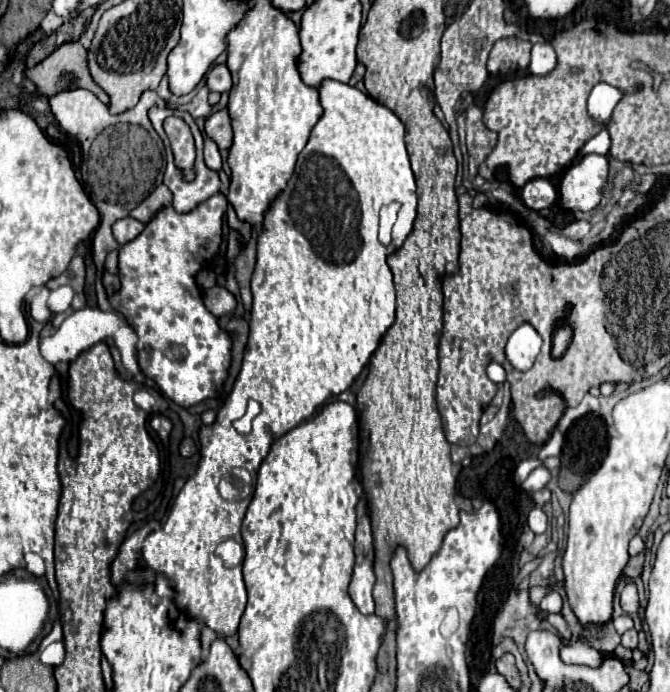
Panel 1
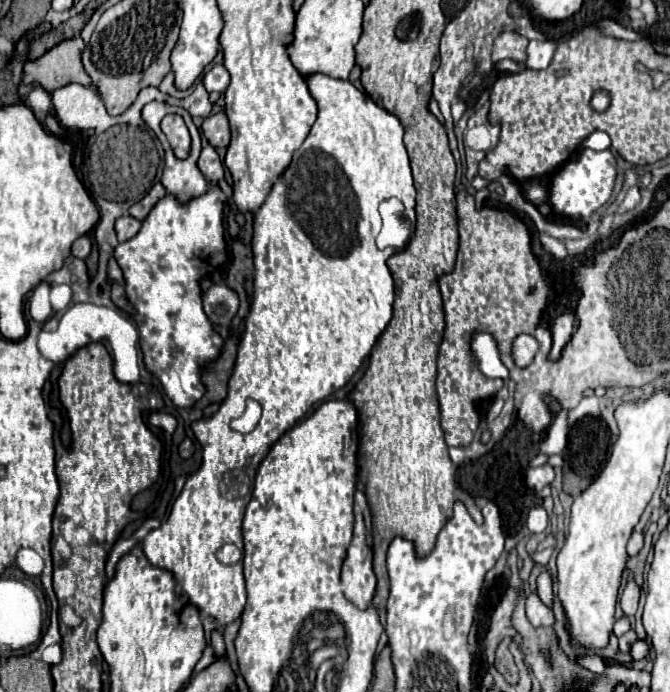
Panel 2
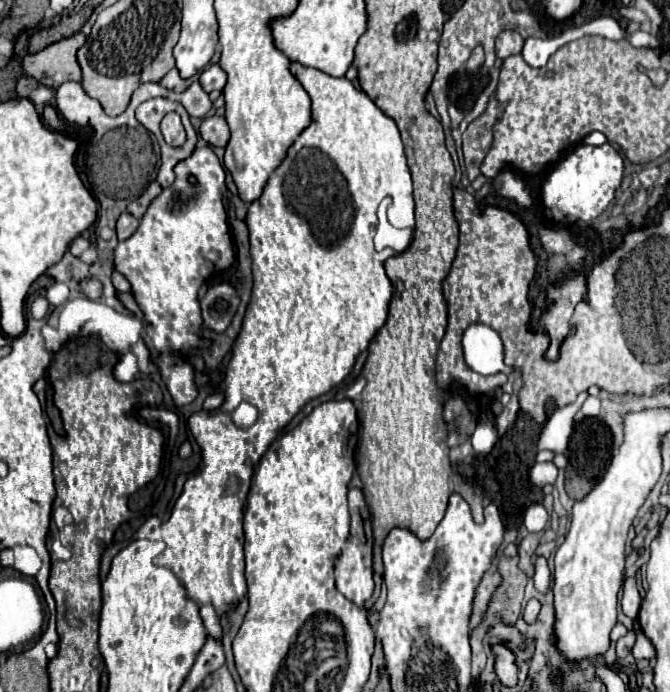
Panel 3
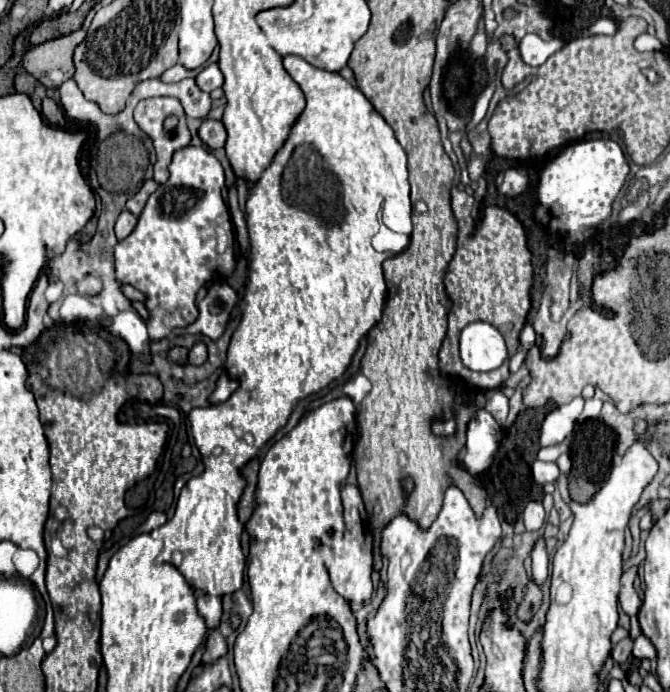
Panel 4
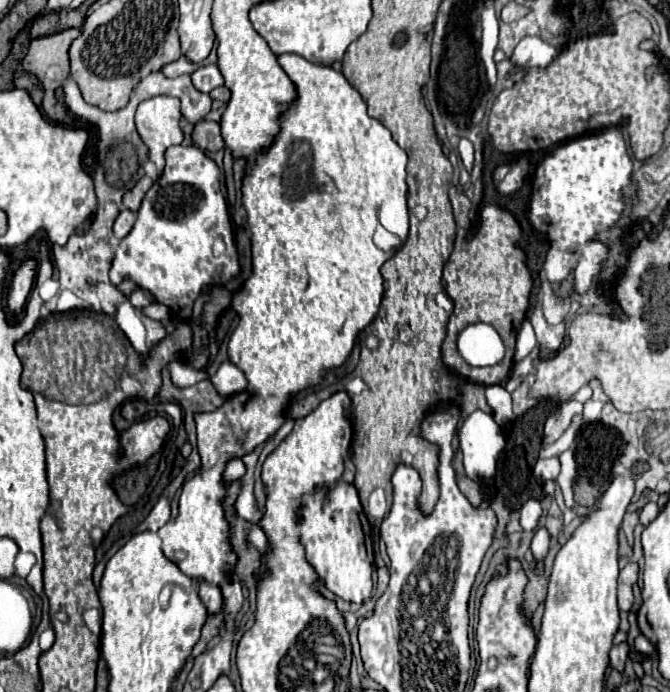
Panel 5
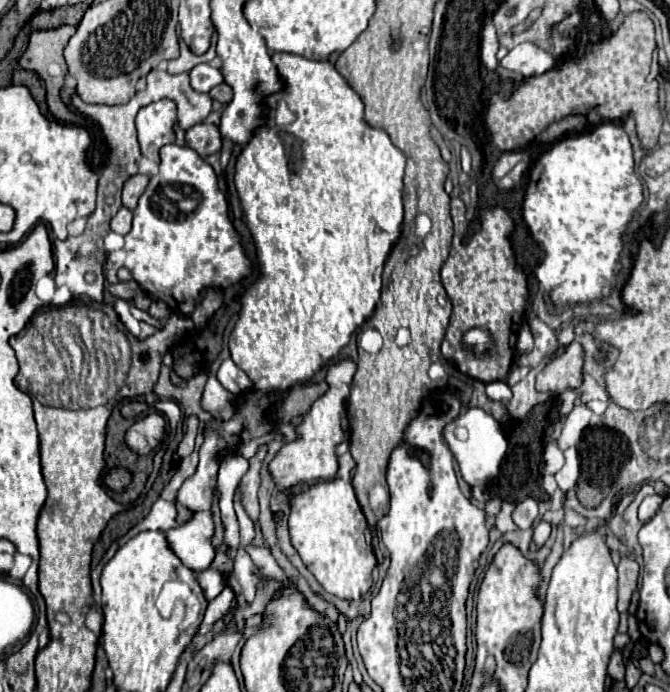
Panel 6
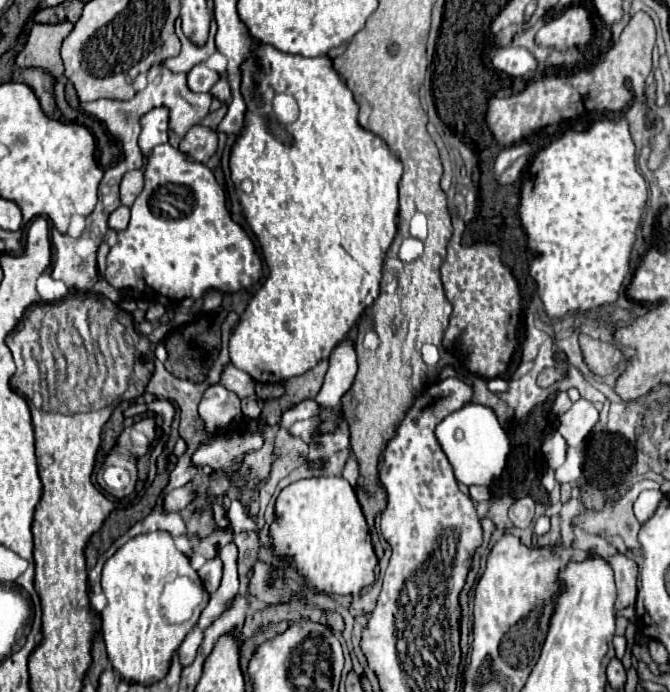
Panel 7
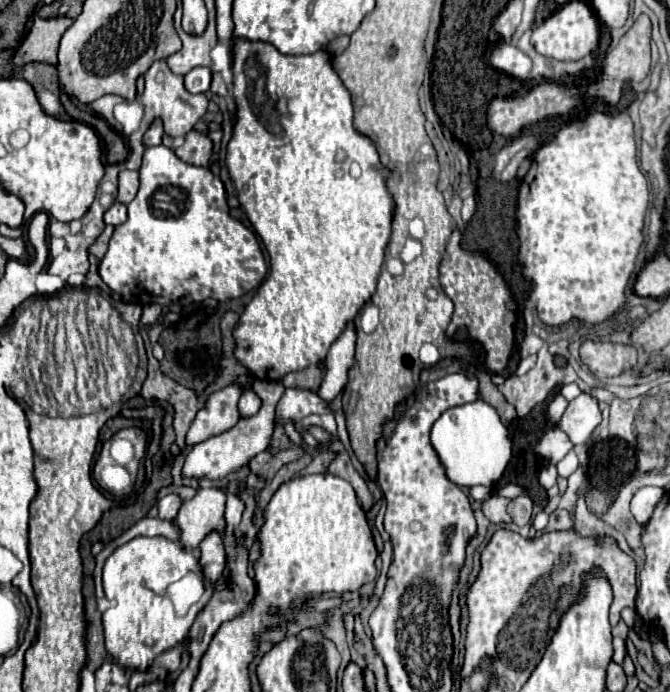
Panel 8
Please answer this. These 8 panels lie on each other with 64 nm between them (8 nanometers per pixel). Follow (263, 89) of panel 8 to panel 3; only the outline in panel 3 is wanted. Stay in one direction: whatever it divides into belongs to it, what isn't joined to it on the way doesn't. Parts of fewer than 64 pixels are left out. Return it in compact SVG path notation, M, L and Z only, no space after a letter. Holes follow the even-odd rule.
M292 62L292 72L310 94L312 124L288 150L286 160L274 170L262 198L248 208L246 224L250 230L254 288L226 368L226 398L218 410L202 410L190 416L188 426L202 448L204 468L198 476L186 480L168 521L148 536L166 544L164 552L154 558L154 564L170 568L184 584L188 596L198 606L214 606L218 616L236 610L236 604L246 596L243 516L248 482L240 486L238 494L224 496L226 480L232 474L240 480L250 480L254 466L276 436L310 400L330 392L352 372L358 354L368 348L370 340L386 322L392 282L386 276L384 262L394 252L376 252L372 244L378 232L377 210L382 198L392 196L387 210L392 226L412 228L412 238L415 228L413 182L396 122L346 78L334 78L296 62ZM242 400L252 402L260 412L256 424L248 430L236 428L232 422L232 412Z

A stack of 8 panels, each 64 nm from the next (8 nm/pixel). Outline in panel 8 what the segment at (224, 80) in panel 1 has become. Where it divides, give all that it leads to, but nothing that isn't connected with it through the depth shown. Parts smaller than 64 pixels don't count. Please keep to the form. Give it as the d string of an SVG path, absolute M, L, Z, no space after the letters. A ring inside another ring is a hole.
M198 66L194 70L190 70L186 76L186 90L192 94L198 92L208 92L210 90L210 82L212 82L212 70L206 66Z

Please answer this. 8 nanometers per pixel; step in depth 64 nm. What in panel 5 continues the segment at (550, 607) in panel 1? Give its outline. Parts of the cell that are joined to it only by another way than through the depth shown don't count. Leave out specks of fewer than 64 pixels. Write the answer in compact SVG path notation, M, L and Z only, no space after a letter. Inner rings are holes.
M538 528L532 540L532 554L536 560L536 574L544 574L544 558L548 554L548 542L550 542L550 534L546 528Z

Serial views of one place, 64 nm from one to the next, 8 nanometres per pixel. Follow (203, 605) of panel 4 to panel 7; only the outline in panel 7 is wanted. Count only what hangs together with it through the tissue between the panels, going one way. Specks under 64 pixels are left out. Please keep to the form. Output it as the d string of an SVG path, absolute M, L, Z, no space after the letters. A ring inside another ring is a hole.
M220 558L208 560L208 562L198 570L198 576L200 576L204 588L208 590L208 594L216 592L218 586L220 586L220 578L222 578L222 562L220 562Z

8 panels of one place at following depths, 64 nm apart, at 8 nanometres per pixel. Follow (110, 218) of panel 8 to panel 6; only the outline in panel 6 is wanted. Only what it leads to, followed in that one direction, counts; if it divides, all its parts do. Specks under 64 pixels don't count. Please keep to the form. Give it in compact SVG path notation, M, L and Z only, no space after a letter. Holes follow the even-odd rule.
M120 208L118 214L112 218L112 232L116 234L128 234L132 226L132 212L128 208Z

